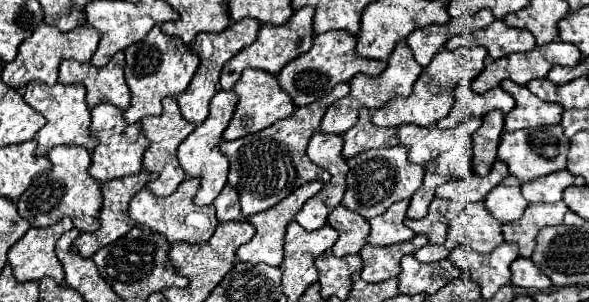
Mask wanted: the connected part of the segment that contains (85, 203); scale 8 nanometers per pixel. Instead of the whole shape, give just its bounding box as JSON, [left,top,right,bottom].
[17,146,101,232]

